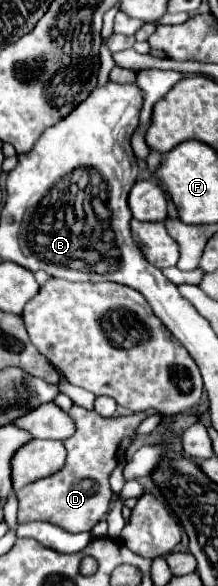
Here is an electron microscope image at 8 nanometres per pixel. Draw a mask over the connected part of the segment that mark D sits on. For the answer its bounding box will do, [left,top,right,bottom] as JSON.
[17,405,155,533]

